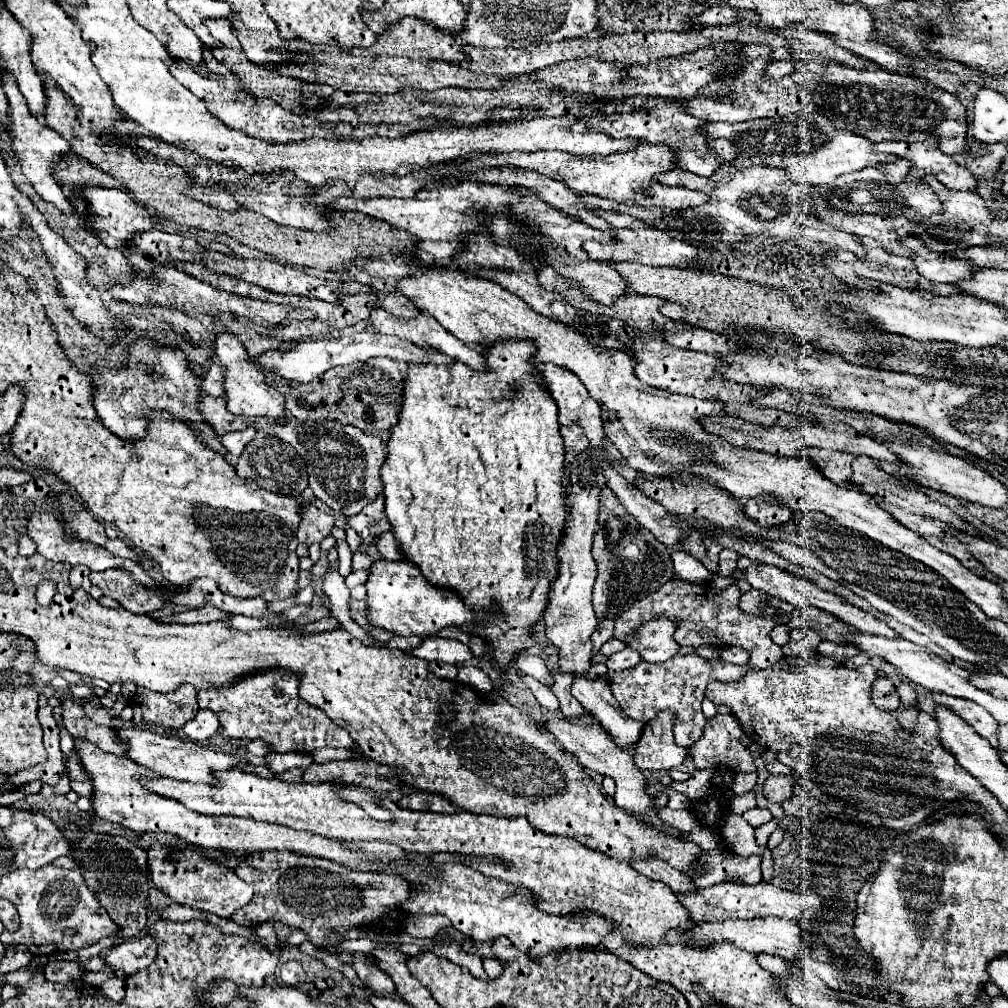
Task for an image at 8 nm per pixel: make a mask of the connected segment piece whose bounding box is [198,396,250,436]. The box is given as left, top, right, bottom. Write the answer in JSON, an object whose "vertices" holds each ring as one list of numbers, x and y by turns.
{"vertices":[[206,396,204,400,200,400,198,408,200,408,200,412,204,412,204,418,212,424,212,428,218,432,218,436,224,436,226,432,242,430,244,426,250,426,250,424,242,422,240,416,232,416,226,410,226,400,224,398]]}

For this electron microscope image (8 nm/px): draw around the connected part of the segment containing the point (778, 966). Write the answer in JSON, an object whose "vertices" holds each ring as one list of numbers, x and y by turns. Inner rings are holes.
{"vertices":[[760,954,760,956,758,956,758,964,760,964,764,970,772,972,772,974,782,974,782,972,786,970,786,962,784,962,782,958,768,956,768,954]]}

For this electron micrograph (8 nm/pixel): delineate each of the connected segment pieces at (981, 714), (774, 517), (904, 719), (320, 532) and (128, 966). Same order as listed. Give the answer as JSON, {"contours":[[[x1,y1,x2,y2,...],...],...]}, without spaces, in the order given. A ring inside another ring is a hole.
{"contours":[[[932,694,936,704,944,704,948,708,952,708,962,720,966,720,980,736,984,736,986,740,990,740,990,744,994,748,998,748,998,740,996,740,996,728,998,722,992,718,992,714,988,714,982,706,962,700,962,698,952,698,946,694]],[[752,498,746,502,744,514,750,520,756,520,760,526,764,528,772,528,772,526,780,526,784,522,790,520,790,510,778,504,770,504,770,500,764,498]],[[900,706,898,712,900,712,900,714,896,714,896,716,898,716,900,726,902,726,906,732,914,732,916,726,918,726,918,720,916,720,916,718,918,718,918,708]],[[302,504,300,508,300,524,296,530,298,542,310,546,314,542,322,542,334,528,334,516,316,508,314,504]],[[152,936,118,942,104,954,106,966,110,966,114,976,120,980,126,980,136,970,152,964,154,958,156,958,156,942]]]}

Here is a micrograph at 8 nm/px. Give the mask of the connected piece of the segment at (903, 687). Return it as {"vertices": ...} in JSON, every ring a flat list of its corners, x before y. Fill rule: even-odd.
{"vertices":[[903,682,897,688,901,703,905,705,918,705,917,695,908,682]]}

